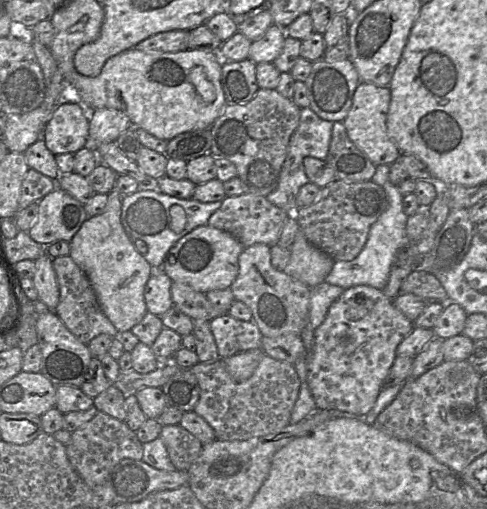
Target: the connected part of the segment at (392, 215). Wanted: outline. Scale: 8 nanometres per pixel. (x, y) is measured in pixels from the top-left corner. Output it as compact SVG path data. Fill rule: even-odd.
M378 165L371 181L382 186L390 199L389 208L372 225L368 239L362 251L352 261L335 262L332 271L325 279L325 283L336 285L345 289L368 285L382 290L388 283L392 266L400 251L408 246L408 237L406 234L406 223L408 216L403 212L403 195L398 186L393 185L389 180L390 165Z

